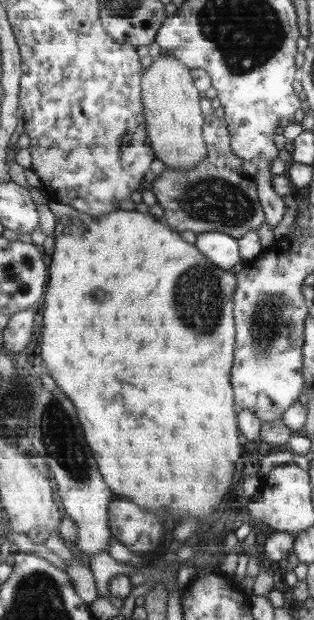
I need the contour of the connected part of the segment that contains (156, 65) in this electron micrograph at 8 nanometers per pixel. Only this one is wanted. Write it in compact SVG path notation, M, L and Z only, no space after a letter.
M159 55L152 59L143 78L143 113L147 120L148 140L155 147L156 157L168 169L194 169L208 157L207 144L202 139L204 115L200 111L200 93L191 77L191 70L172 55Z

